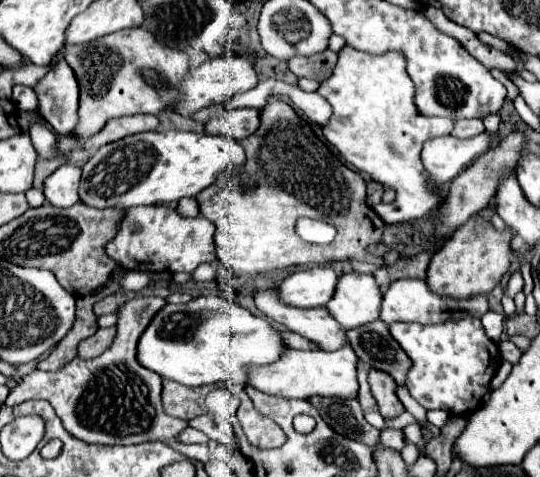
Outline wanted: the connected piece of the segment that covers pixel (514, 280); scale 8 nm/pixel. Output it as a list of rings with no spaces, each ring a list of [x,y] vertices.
[[[516,272],[516,274],[512,274],[512,278],[510,278],[504,294],[508,294],[510,298],[516,298],[516,294],[522,290],[522,286],[524,286],[524,280],[522,280],[522,276]]]

